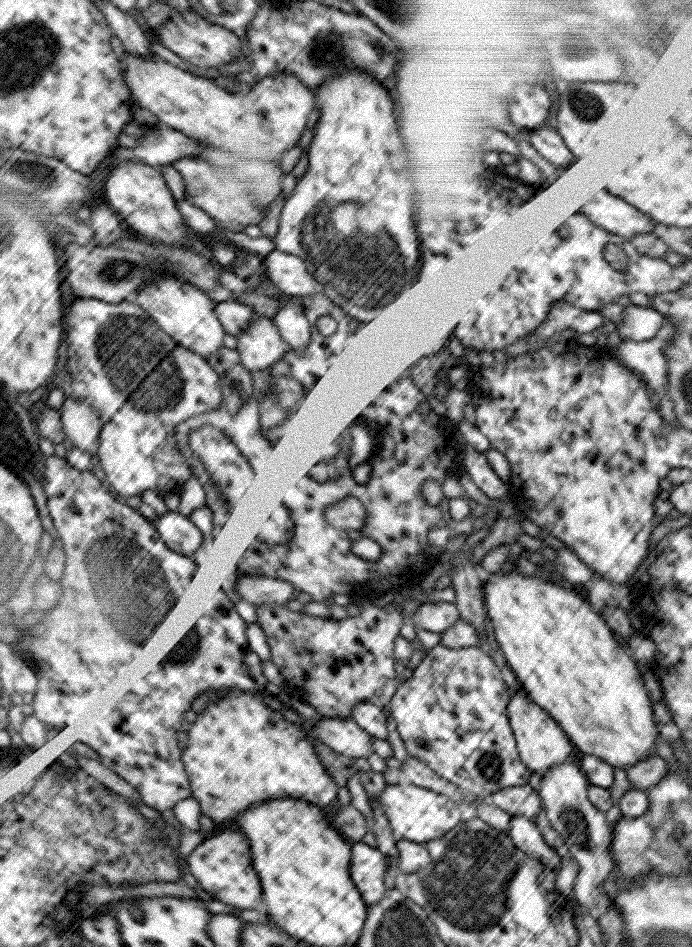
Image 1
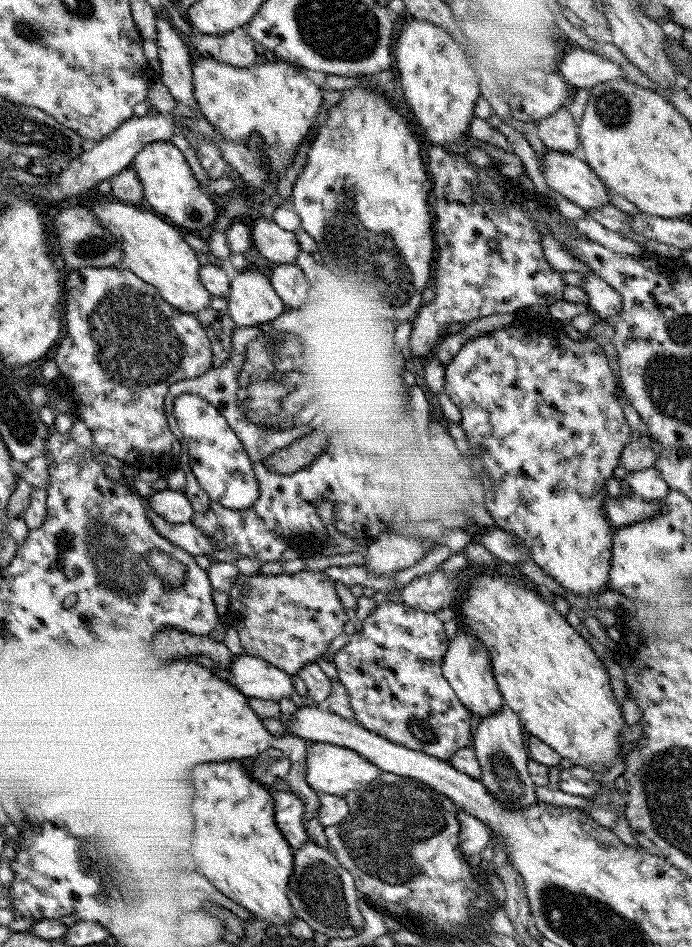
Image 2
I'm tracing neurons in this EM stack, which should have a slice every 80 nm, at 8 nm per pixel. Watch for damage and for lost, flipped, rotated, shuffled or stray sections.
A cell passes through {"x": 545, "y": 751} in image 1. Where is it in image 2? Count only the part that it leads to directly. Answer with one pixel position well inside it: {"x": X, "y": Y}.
{"x": 467, "y": 666}

